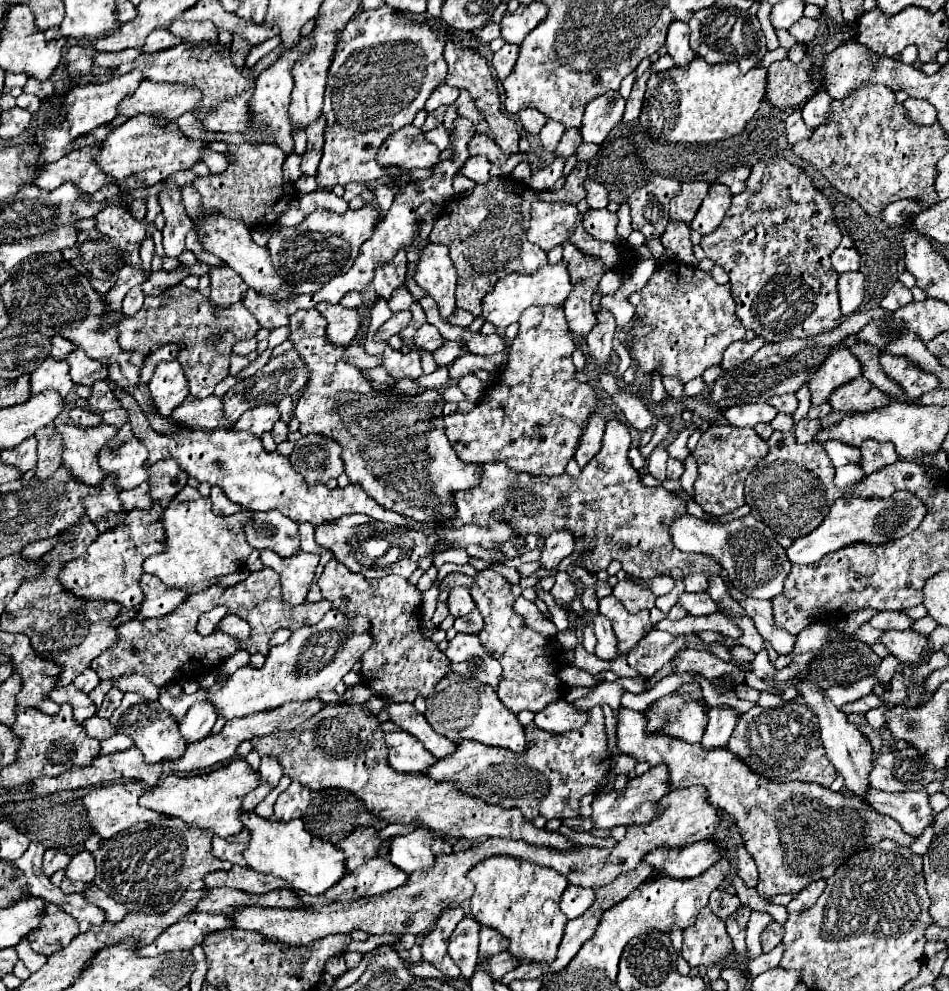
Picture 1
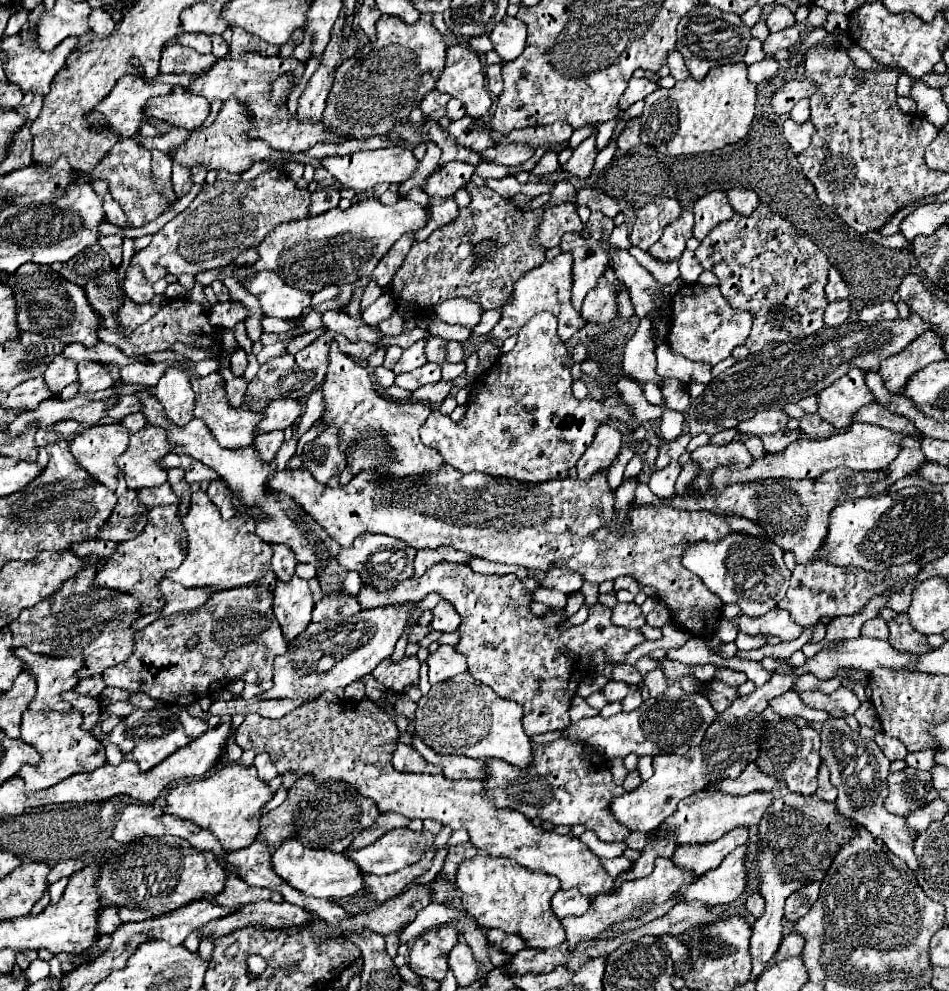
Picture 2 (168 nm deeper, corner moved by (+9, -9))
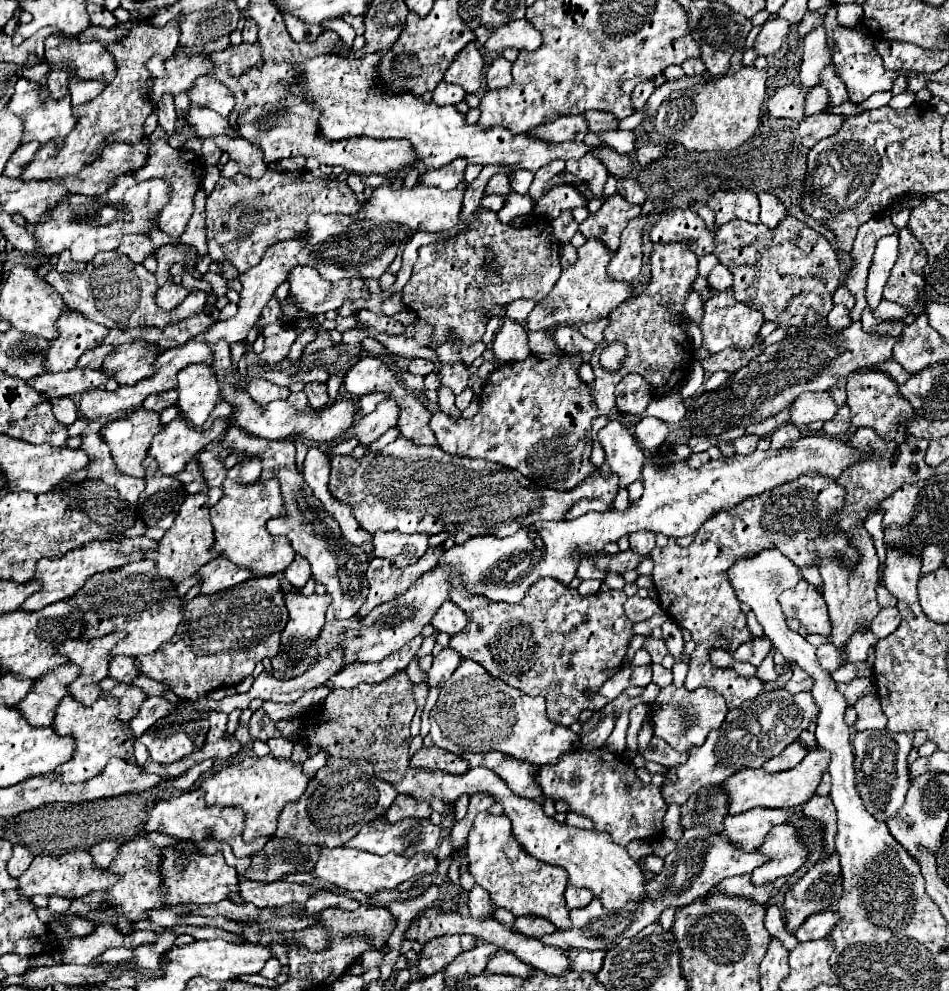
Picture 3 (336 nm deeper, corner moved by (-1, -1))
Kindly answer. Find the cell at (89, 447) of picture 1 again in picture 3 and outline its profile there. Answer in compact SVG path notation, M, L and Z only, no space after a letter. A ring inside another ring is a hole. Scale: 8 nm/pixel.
M137 408L123 418L109 422L103 428L103 440L111 448L111 456L119 470L131 476L145 476L143 460L147 458L151 438L163 430L159 414L147 408Z

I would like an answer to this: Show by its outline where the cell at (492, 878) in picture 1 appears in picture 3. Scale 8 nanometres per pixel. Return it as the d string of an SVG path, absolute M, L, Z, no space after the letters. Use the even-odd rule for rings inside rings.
M479 812L467 836L469 872L489 894L493 904L511 910L515 916L543 916L559 930L571 926L569 908L563 892L567 888L567 870L561 866L545 864L527 854L511 834L511 820L505 814Z

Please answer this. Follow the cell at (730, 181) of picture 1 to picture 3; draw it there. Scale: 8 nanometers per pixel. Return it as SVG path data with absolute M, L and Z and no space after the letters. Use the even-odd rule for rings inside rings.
M761 192L759 194L759 202L761 202L761 222L765 226L775 228L775 226L779 226L785 220L787 210L785 210L785 206L773 194Z

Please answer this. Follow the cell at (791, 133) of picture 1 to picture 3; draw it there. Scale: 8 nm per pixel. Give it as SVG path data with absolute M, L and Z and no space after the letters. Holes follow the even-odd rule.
M813 114L813 116L805 116L799 124L799 134L801 134L801 144L805 148L813 148L819 140L829 138L835 134L835 130L839 130L843 126L845 118L843 116L835 116L835 114Z

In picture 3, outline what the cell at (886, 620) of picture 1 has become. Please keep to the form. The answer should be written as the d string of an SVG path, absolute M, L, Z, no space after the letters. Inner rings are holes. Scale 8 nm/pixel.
M889 606L889 608L883 608L877 618L873 620L871 624L871 632L877 636L877 638L885 638L889 636L893 630L897 630L897 626L901 624L901 614L897 610L897 606Z

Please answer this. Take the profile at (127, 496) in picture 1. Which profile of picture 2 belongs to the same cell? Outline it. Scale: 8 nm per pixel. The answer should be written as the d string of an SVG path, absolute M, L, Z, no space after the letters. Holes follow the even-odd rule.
M163 484L159 488L143 488L137 492L137 500L141 506L145 508L153 508L153 506L165 506L165 504L177 504L175 494L171 492L169 484Z

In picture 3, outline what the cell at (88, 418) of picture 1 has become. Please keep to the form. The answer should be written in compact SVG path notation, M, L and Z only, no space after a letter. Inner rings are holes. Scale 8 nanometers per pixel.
M53 396L53 398L49 398L49 402L53 404L53 414L55 414L55 418L59 418L59 422L73 424L79 418L79 410L71 398Z

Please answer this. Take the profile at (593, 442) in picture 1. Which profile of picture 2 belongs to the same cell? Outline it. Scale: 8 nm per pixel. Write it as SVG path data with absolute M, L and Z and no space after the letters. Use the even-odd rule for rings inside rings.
M603 422L599 426L599 432L595 434L595 440L589 444L589 448L575 466L577 476L585 480L597 470L607 470L615 460L619 448L621 448L621 434L615 428L611 428L607 422Z

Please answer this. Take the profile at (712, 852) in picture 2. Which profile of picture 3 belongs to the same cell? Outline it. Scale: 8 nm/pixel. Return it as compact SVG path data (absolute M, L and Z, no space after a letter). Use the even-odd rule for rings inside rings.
M755 808L747 810L743 814L727 816L723 820L723 834L731 838L733 842L739 842L739 846L747 846L747 850L757 850L763 842L767 832L783 824L791 816L791 810L783 808Z

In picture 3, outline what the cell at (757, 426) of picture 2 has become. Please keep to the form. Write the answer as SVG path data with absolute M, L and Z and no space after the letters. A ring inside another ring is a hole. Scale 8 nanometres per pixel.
M829 392L803 394L795 406L791 406L791 422L795 426L807 426L809 422L829 422L837 414L837 404Z

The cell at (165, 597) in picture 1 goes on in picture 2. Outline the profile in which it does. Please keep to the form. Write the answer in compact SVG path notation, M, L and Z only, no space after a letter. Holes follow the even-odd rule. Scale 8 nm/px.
M163 580L159 584L159 588L161 588L163 600L165 600L165 606L161 608L159 618L165 618L175 612L197 610L199 606L205 604L205 598L209 598L209 594L211 594L211 590L189 590L189 588L177 586L169 580Z

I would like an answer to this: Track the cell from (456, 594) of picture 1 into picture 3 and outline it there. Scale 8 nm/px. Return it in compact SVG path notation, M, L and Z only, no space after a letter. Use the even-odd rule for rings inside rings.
M445 602L439 608L439 612L433 616L431 624L437 632L445 632L449 636L455 636L457 632L461 632L465 628L467 618L465 618L463 610L459 610L459 606L455 606L453 602Z

